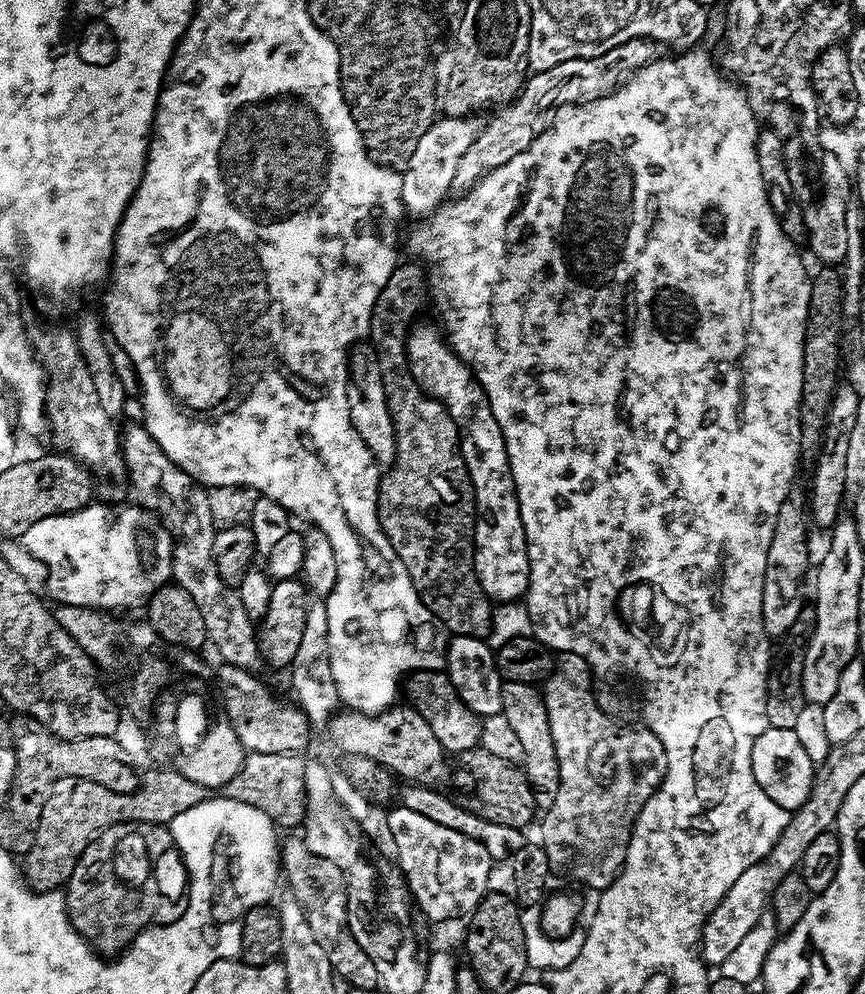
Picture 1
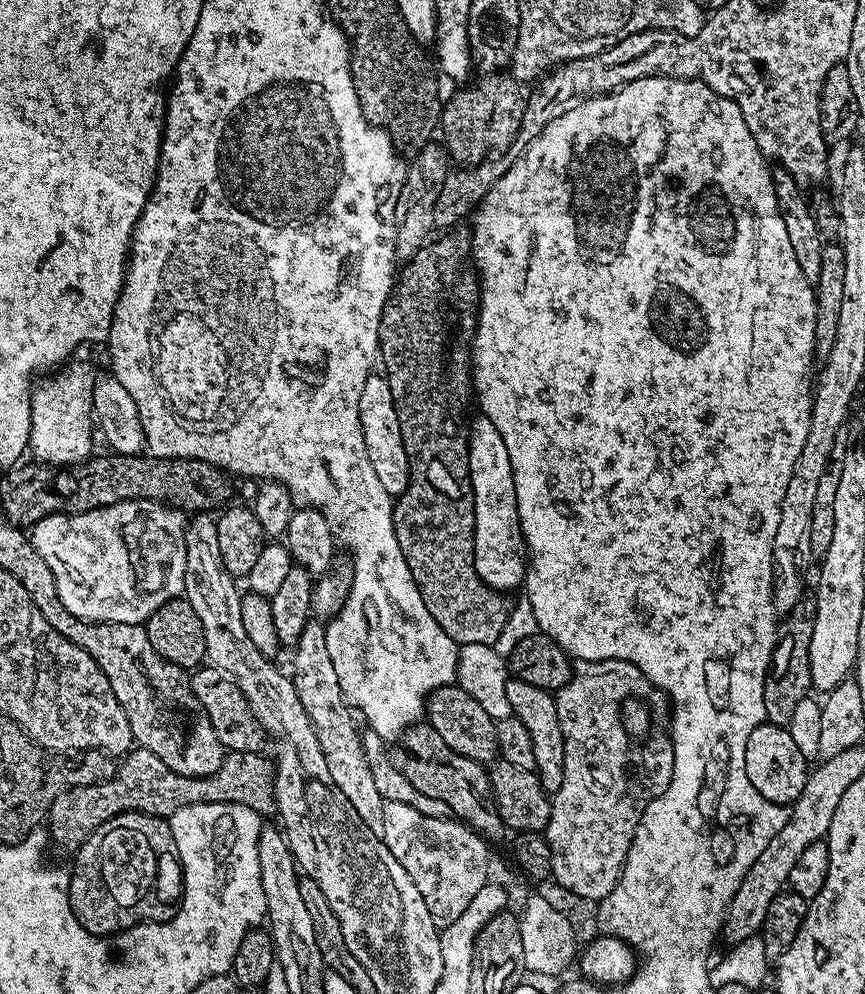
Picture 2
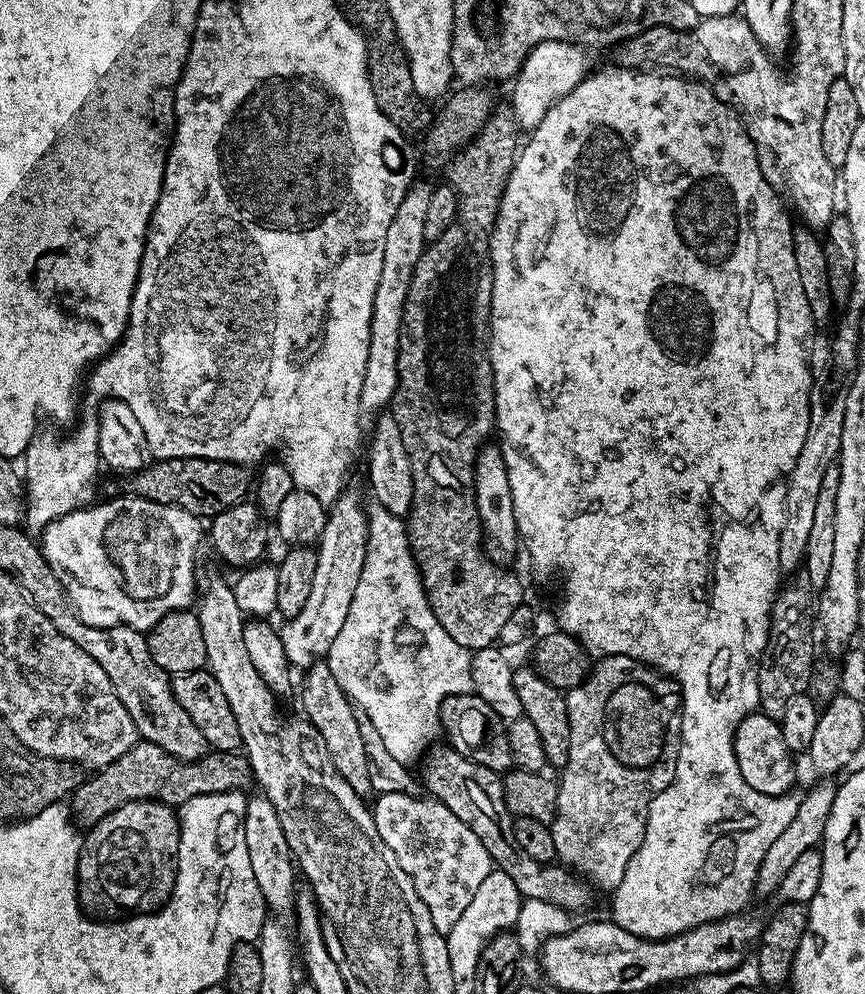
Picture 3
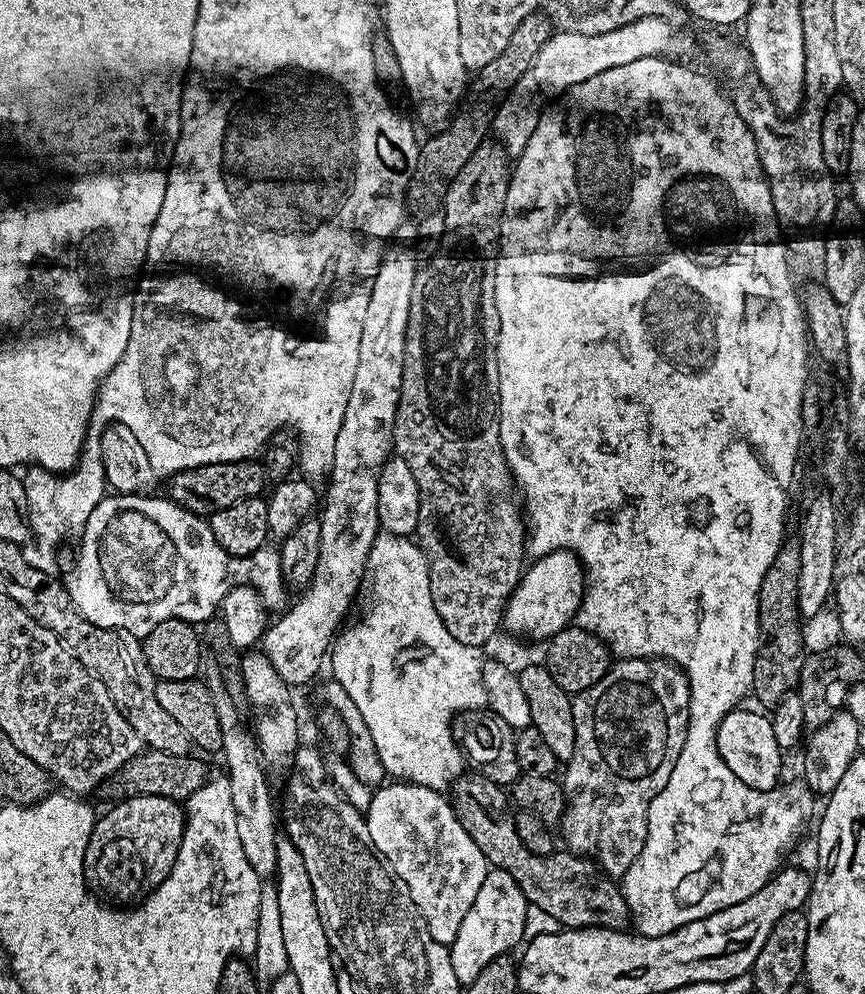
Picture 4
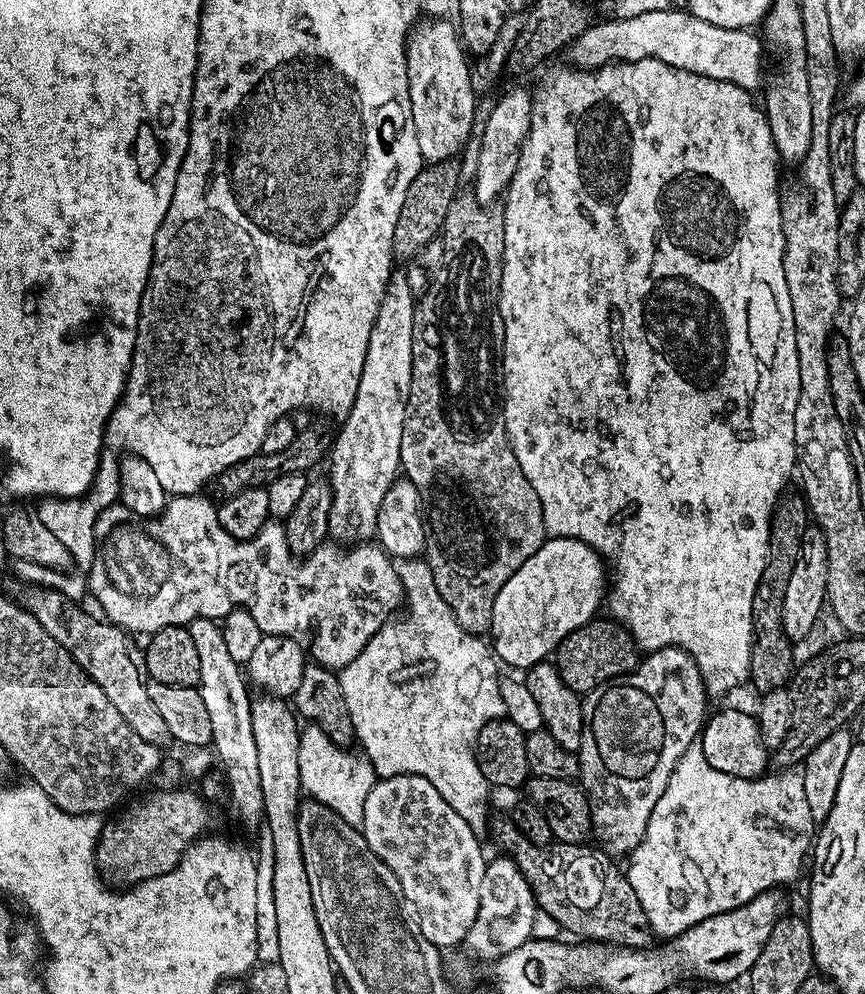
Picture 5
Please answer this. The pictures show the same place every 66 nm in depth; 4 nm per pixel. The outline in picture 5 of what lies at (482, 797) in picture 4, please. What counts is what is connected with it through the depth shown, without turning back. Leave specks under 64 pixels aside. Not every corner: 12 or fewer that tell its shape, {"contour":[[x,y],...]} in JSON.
{"contour":[[493,819],[499,851],[565,933],[646,948],[634,886],[599,847],[538,847]]}

